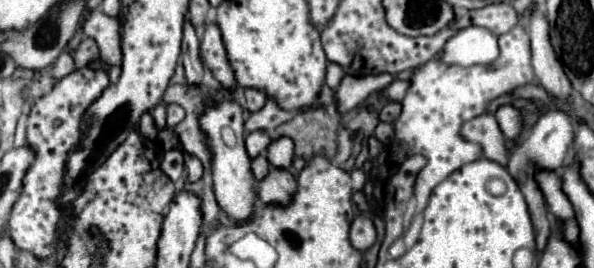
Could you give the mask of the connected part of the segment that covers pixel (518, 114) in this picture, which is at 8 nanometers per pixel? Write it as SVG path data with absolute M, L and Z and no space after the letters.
M502 104L496 112L494 112L498 124L500 124L500 130L504 132L506 138L518 142L520 138L520 132L524 130L524 114L522 110L514 108L512 104Z

